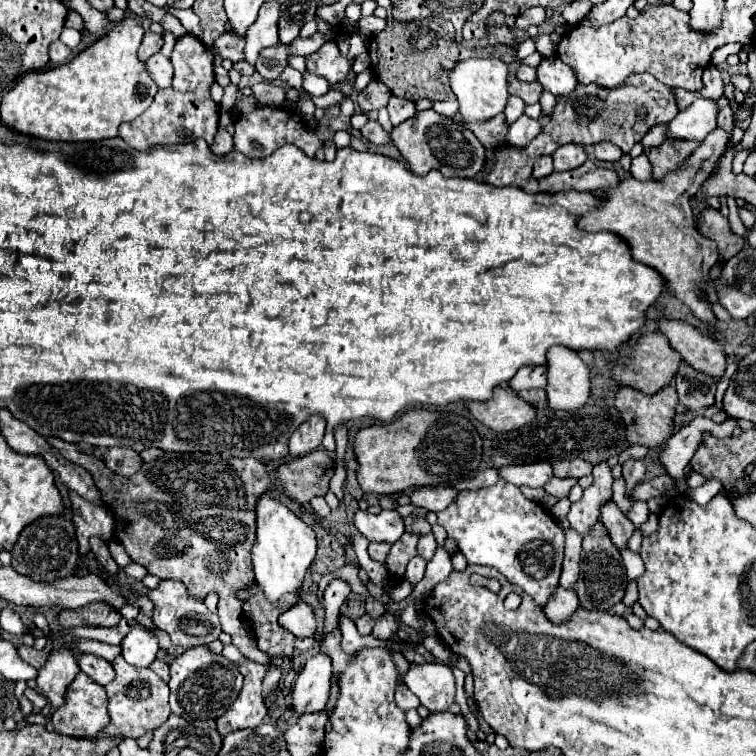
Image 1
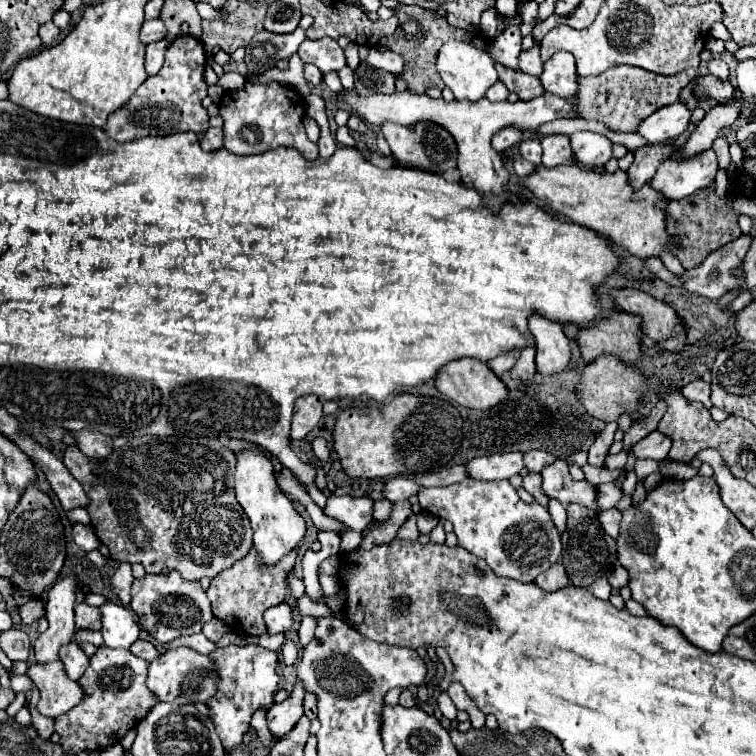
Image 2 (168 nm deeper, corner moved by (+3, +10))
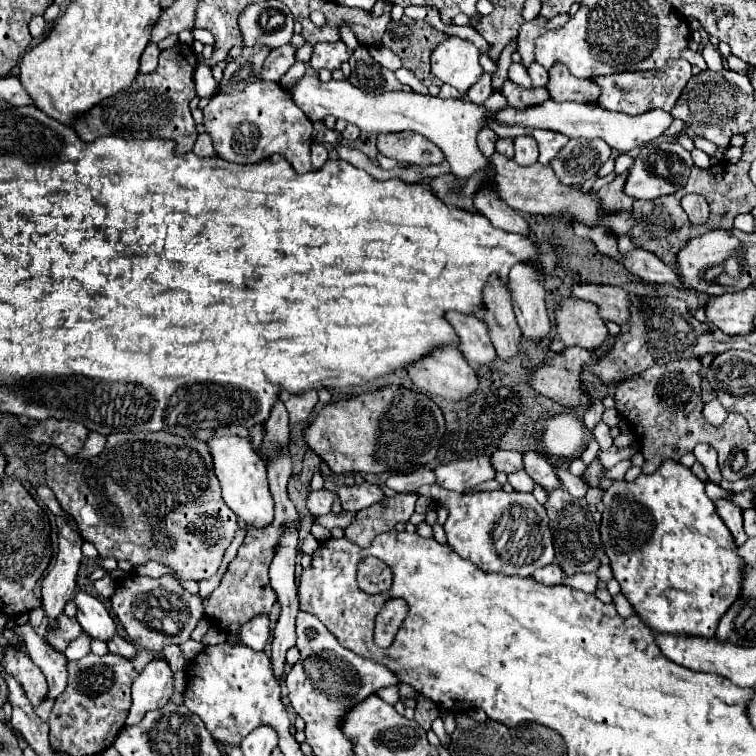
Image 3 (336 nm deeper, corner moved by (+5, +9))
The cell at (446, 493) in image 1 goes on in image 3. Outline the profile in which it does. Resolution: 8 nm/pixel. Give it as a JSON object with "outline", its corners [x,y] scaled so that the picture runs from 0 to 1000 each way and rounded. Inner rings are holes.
{"outline":[[[480,639],[480,642],[467,642],[467,644],[451,644],[448,660],[456,676],[478,676],[483,671],[491,671],[493,665],[504,665],[509,655],[501,642]]]}

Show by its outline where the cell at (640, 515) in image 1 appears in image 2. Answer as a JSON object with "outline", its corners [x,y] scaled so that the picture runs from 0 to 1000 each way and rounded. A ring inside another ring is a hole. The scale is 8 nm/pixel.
{"outline":[[[790,640],[790,664],[792,664],[792,675],[806,675],[813,672],[816,664],[821,661],[824,651],[821,646],[816,646],[813,640]]]}

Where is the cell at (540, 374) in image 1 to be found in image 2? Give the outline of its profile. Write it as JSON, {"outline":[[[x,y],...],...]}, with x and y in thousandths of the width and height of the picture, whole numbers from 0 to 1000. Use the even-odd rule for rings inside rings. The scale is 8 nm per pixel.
{"outline":[[[673,463],[673,466],[668,466],[665,471],[655,471],[655,474],[647,479],[647,484],[649,484],[649,489],[652,489],[655,495],[665,495],[665,492],[673,492],[673,489],[681,484],[684,474],[687,474],[687,463]]]}

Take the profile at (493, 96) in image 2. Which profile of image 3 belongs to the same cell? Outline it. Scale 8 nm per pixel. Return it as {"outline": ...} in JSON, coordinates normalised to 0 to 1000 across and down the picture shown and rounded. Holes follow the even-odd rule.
{"outline":[[[639,97],[636,104],[620,118],[618,123],[618,131],[628,134],[628,136],[639,136],[644,128],[652,126],[652,115],[649,115],[649,99],[647,97]]]}

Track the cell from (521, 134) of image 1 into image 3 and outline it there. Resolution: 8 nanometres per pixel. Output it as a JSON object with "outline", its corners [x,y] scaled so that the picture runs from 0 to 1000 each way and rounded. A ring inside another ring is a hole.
{"outline":[[[642,168],[642,173],[636,173],[636,179],[631,181],[631,189],[634,189],[634,194],[636,194],[636,202],[642,205],[642,208],[649,208],[652,202],[655,202],[655,189],[657,189],[657,176],[652,173],[652,171],[647,171],[647,168]]]}

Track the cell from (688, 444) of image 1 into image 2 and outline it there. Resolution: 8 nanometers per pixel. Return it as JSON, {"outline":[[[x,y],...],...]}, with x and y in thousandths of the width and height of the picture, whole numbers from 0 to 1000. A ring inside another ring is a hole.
{"outline":[[[861,571],[858,577],[853,577],[848,585],[843,585],[840,590],[835,590],[835,598],[843,606],[861,606],[861,608],[880,608],[882,598],[888,593],[888,582],[880,579],[874,571]]]}

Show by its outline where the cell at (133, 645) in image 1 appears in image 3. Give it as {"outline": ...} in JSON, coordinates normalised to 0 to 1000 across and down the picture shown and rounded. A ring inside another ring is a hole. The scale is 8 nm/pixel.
{"outline":[[[104,782],[99,787],[99,798],[102,798],[102,819],[115,840],[134,848],[147,848],[152,840],[157,840],[157,829],[149,813],[128,790]]]}

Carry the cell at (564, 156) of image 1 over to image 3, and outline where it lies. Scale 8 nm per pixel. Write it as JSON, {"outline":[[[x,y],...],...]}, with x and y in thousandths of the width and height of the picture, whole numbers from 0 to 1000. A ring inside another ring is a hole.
{"outline":[[[708,171],[705,181],[713,192],[713,216],[718,216],[718,218],[726,218],[737,208],[737,202],[747,194],[747,189],[753,187],[753,181],[745,176],[716,173],[716,171]]]}

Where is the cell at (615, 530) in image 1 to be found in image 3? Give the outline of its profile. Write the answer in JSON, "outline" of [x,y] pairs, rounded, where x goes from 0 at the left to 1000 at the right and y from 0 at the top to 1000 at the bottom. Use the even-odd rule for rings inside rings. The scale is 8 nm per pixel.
{"outline":[[[700,597],[694,599],[694,623],[702,628],[702,634],[716,642],[721,649],[731,649],[731,647],[745,647],[745,639],[739,636],[734,618],[713,599]]]}

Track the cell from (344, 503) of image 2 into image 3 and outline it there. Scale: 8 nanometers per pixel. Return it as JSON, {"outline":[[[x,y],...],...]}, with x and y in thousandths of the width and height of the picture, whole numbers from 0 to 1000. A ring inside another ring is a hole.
{"outline":[[[425,647],[425,649],[409,649],[409,657],[406,657],[406,673],[411,676],[414,684],[422,684],[422,681],[433,681],[438,679],[438,671],[440,665],[448,660],[446,652],[440,649],[433,649],[433,647]]]}

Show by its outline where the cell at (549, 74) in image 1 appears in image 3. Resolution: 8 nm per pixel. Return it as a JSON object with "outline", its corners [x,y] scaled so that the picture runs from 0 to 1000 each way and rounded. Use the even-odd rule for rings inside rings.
{"outline":[[[734,83],[726,91],[724,120],[731,134],[763,134],[763,136],[787,136],[792,126],[792,115],[784,107],[758,102],[745,83]]]}

